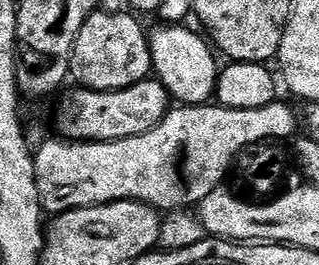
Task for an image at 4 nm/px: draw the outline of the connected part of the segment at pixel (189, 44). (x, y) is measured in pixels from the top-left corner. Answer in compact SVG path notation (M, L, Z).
M171 23L166 27L159 27L163 29L151 29L149 33L149 40L151 43L151 67L154 76L157 80L164 85L164 87L170 93L170 96L174 98L176 102L185 105L206 105L214 98L215 85L219 82L219 75L221 72L220 62L215 62L217 53L214 48L209 44L206 36L194 33L191 29L183 29L182 24Z

